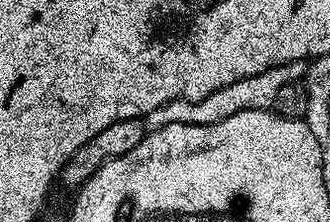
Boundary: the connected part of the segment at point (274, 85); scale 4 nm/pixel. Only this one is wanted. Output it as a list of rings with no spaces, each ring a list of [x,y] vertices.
[[[289,62],[276,68],[268,68],[268,72],[260,72],[257,76],[248,76],[248,80],[236,80],[236,84],[228,84],[228,88],[220,88],[212,92],[212,96],[204,96],[199,102],[189,102],[183,98],[172,100],[168,104],[160,104],[144,121],[147,131],[159,130],[168,124],[216,124],[220,120],[228,120],[228,116],[236,116],[236,112],[249,110],[269,110],[273,107],[280,88],[289,82],[298,82],[308,74],[306,62]]]

